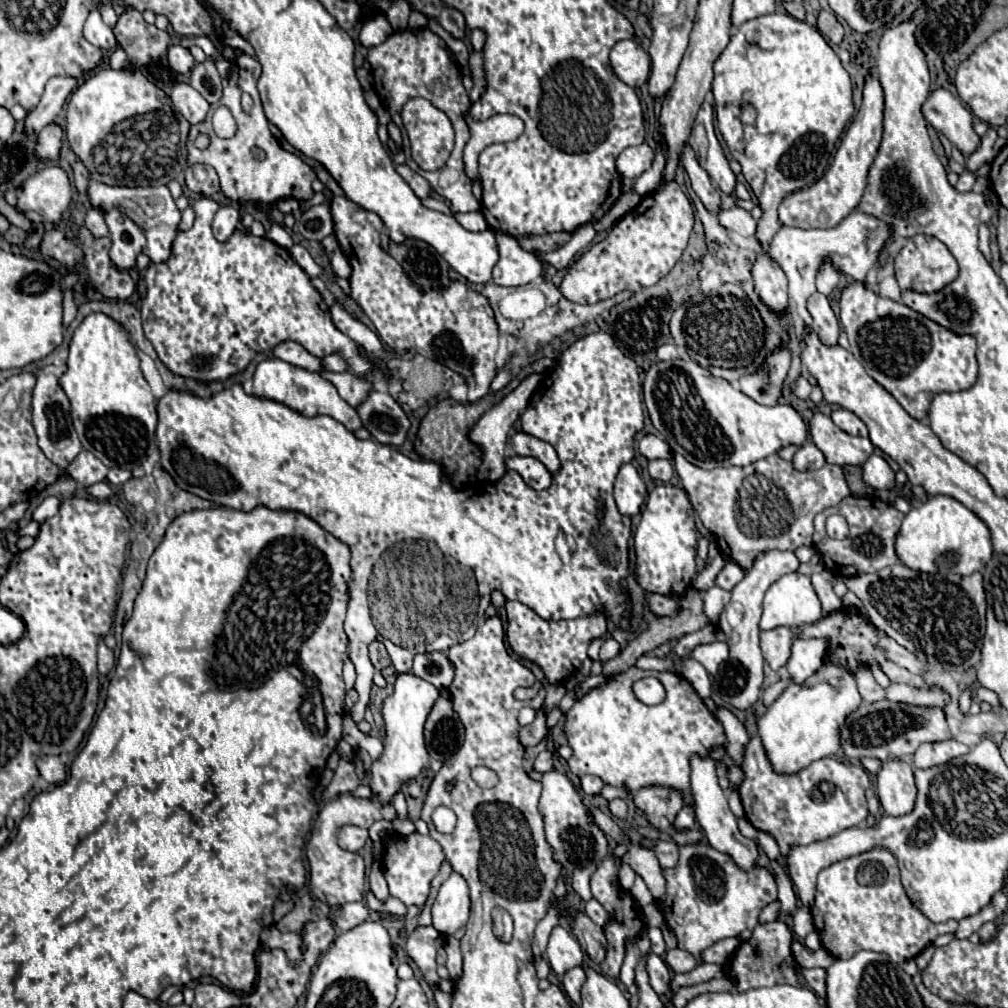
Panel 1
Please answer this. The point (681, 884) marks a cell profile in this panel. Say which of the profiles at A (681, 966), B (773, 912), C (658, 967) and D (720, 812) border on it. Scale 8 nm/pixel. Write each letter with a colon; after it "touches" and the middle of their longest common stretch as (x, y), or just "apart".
A: touches (689, 951)
B: touches (763, 908)
C: apart
D: touches (729, 856)

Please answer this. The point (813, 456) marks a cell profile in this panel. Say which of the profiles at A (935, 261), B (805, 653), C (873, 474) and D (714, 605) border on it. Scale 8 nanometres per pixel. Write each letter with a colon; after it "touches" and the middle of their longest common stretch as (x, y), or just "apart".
A: apart
B: apart
C: apart
D: apart

